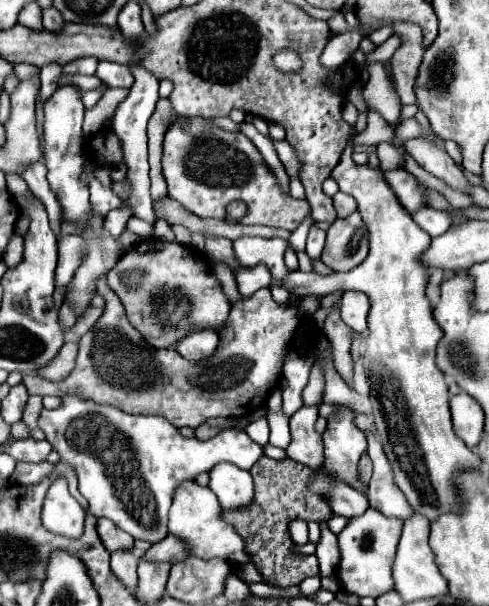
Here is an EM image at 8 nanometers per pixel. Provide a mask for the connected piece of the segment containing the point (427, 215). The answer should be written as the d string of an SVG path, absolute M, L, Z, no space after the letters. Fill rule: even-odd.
M426 206L420 208L420 210L416 210L416 212L412 214L412 218L414 218L414 222L416 222L422 230L426 230L432 238L444 234L444 232L450 228L450 214L444 214L444 212L438 212L438 210L428 210Z

